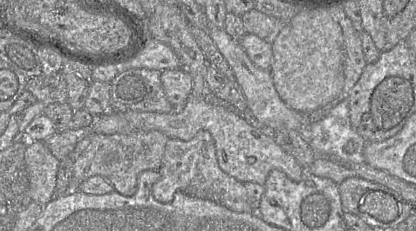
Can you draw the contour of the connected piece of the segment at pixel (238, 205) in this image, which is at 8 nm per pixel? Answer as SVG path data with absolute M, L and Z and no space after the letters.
M208 131L198 132L189 141L169 138L159 172L161 177L153 184L152 194L162 203L171 202L175 193L181 191L195 198L214 201L235 212L255 212L248 202L244 184L220 169L214 140Z

